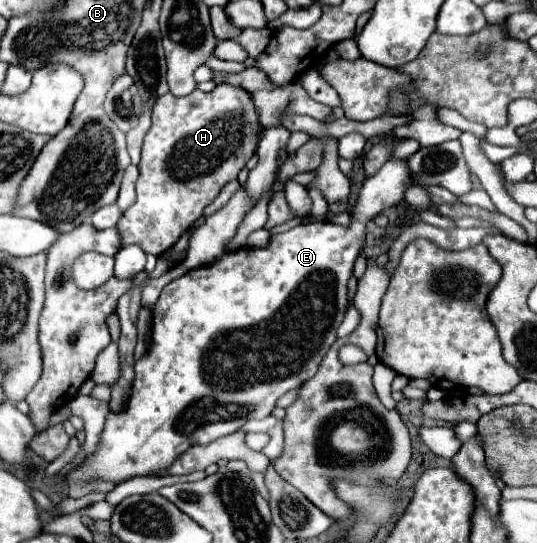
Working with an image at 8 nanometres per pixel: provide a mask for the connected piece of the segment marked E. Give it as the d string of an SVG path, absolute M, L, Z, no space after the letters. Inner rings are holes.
M390 159L390 161L386 161L382 165L382 169L374 177L368 177L364 181L364 187L360 191L358 203L354 205L354 211L352 211L350 227L340 227L340 225L322 223L322 221L312 221L312 223L306 223L306 225L298 225L298 227L294 227L294 229L290 229L286 233L272 235L268 247L262 247L262 249L244 247L244 249L226 253L216 263L200 267L200 269L194 269L194 271L174 279L172 283L168 283L162 289L162 295L160 295L158 303L152 309L152 345L150 345L150 351L140 361L136 361L136 377L134 377L134 385L132 385L132 393L130 393L130 401L128 401L126 411L108 415L98 451L92 457L88 457L86 465L76 469L76 473L72 473L72 477L68 481L82 481L82 479L90 481L94 477L100 477L100 479L108 479L108 481L114 481L114 483L122 483L122 481L126 481L130 477L154 475L158 469L168 467L188 447L206 445L208 441L214 441L218 437L224 437L228 433L238 431L250 419L268 417L272 413L274 403L276 403L276 399L280 395L284 395L286 391L298 389L304 381L308 381L310 377L316 375L316 369L318 369L320 361L324 359L324 355L330 349L330 345L336 341L336 329L340 327L340 323L342 323L342 319L346 315L346 303L348 303L346 283L348 283L348 277L352 275L354 261L356 261L356 257L358 257L358 253L360 253L360 249L364 245L366 223L370 219L374 219L376 215L380 215L384 209L398 205L404 199L404 193L412 185L416 185L416 181L412 181L412 173L408 173L408 159Z

